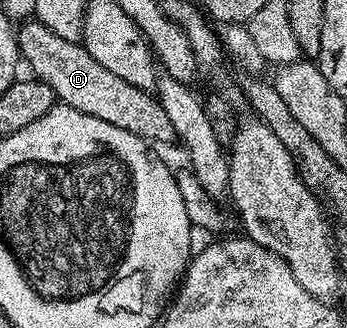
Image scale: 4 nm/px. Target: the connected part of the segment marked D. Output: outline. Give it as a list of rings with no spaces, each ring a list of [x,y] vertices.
[[[31,19],[18,28],[17,45],[20,47],[22,60],[26,66],[31,67],[30,72],[34,78],[49,85],[62,104],[131,131],[146,142],[174,142],[174,124],[163,109],[161,101],[152,92],[134,87],[131,83],[124,82],[119,75],[112,74],[107,67],[100,66],[87,52],[84,44],[62,39],[43,26],[41,21]]]

